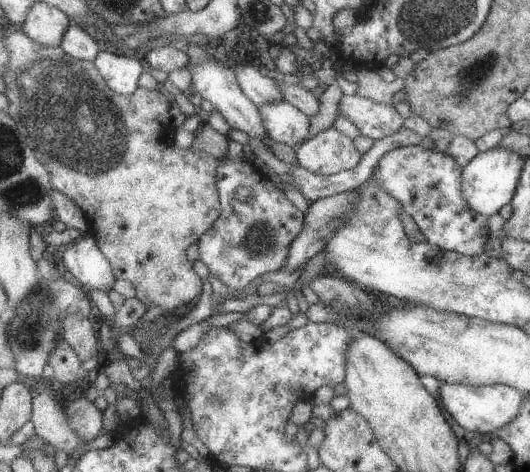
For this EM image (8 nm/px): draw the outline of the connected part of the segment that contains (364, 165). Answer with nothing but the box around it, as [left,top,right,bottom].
[289,127,423,201]

